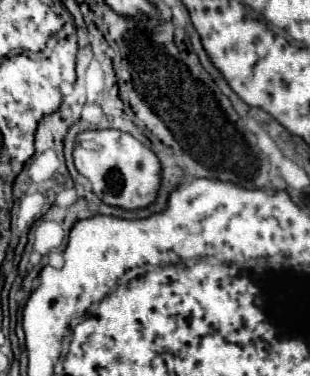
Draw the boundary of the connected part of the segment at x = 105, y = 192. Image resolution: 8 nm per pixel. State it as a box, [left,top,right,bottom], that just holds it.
[74,129,162,211]

